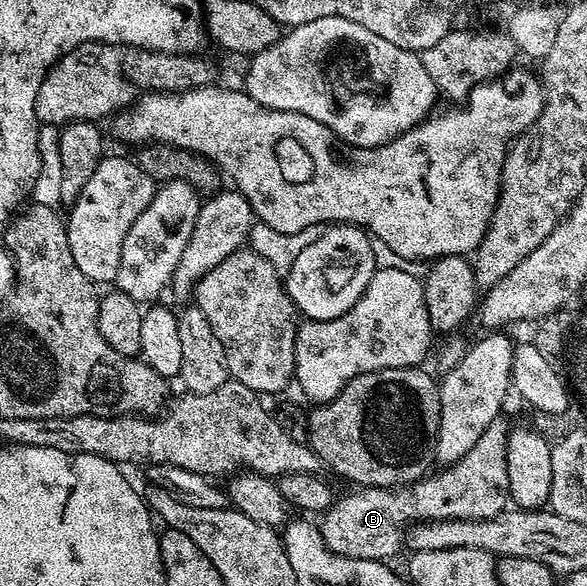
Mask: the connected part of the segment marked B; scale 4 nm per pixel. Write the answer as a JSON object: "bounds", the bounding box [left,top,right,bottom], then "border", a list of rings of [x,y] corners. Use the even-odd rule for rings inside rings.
{"bounds":[320,417,510,562],"border":[[[504,417],[497,418],[475,440],[475,448],[467,452],[457,462],[448,463],[442,474],[434,473],[426,476],[412,485],[398,486],[396,488],[382,488],[370,486],[357,488],[346,498],[338,497],[333,505],[325,511],[320,519],[321,539],[327,544],[331,552],[348,558],[362,558],[363,560],[375,560],[385,562],[393,560],[397,553],[403,550],[403,531],[407,524],[416,522],[438,522],[439,520],[487,520],[491,516],[499,516],[510,505],[509,481],[507,480],[507,444],[509,443],[510,423],[505,423]]]}

